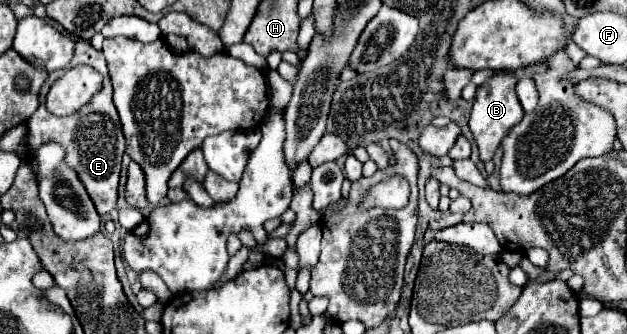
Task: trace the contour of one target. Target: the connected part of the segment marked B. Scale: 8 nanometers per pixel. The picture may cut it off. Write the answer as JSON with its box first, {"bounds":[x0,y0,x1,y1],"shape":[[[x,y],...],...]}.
{"bounds":[470,74,524,162],"shape":[[[494,74],[488,78],[486,84],[478,86],[476,90],[476,98],[474,98],[474,108],[472,108],[472,116],[470,116],[470,130],[476,138],[478,150],[480,150],[480,160],[488,162],[494,154],[494,150],[500,146],[502,138],[508,134],[508,130],[518,124],[524,116],[524,110],[520,106],[520,100],[516,96],[516,82],[518,78],[514,74]]]}

